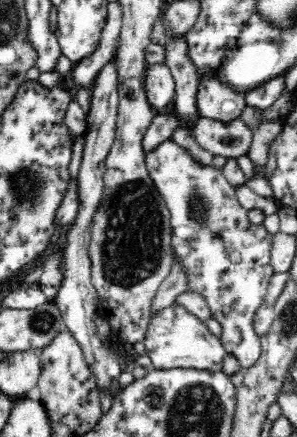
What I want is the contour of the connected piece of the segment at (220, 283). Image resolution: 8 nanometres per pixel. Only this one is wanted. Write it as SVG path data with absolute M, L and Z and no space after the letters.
M171 139L163 140L155 149L151 149L146 153L146 166L149 172L149 177L153 180L155 187L158 189L158 193L163 197L166 202L166 207L170 211L170 226L171 226L171 255L173 255L173 261L179 262L179 266L183 268L185 276L187 276L187 289L185 292L191 292L199 294L199 296L205 298L206 304L210 309L210 317L216 319L221 326L221 336L219 341L222 342L225 353L235 356L239 360L240 366L243 370L250 368L251 365L255 365L259 356L261 355L261 336L256 334L255 326L253 325L255 312L261 307L265 295L267 295L268 283L271 279L271 275L274 274L273 268L270 264L271 246L273 235L266 230L263 223L253 224L247 216L247 210L245 210L238 201L236 187L232 186L228 179L222 174L222 170L214 167L213 165L207 166L199 163L190 153L181 147L178 143L175 143Z

